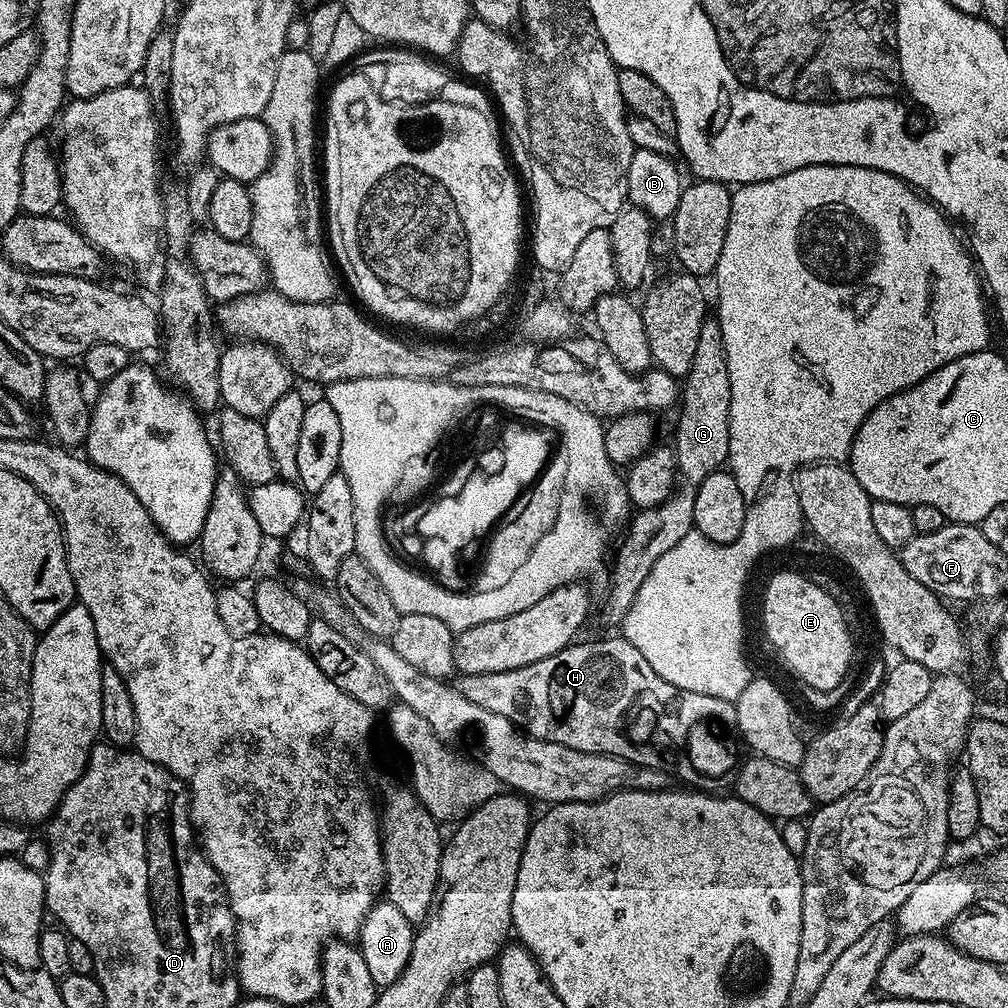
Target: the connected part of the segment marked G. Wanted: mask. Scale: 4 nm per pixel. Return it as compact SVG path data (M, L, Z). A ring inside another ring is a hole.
M705 319L698 334L694 362L682 380L682 407L679 412L680 421L676 424L674 443L678 487L666 502L653 508L641 508L635 513L637 516L633 518L616 552L616 561L610 564L612 585L604 600L604 620L608 624L619 625L623 621L634 602L634 594L638 594L646 574L650 574L654 568L654 562L658 562L666 550L678 546L678 542L682 542L682 538L693 531L696 488L710 474L721 471L727 465L730 450L730 370L726 366L726 350L719 319Z

